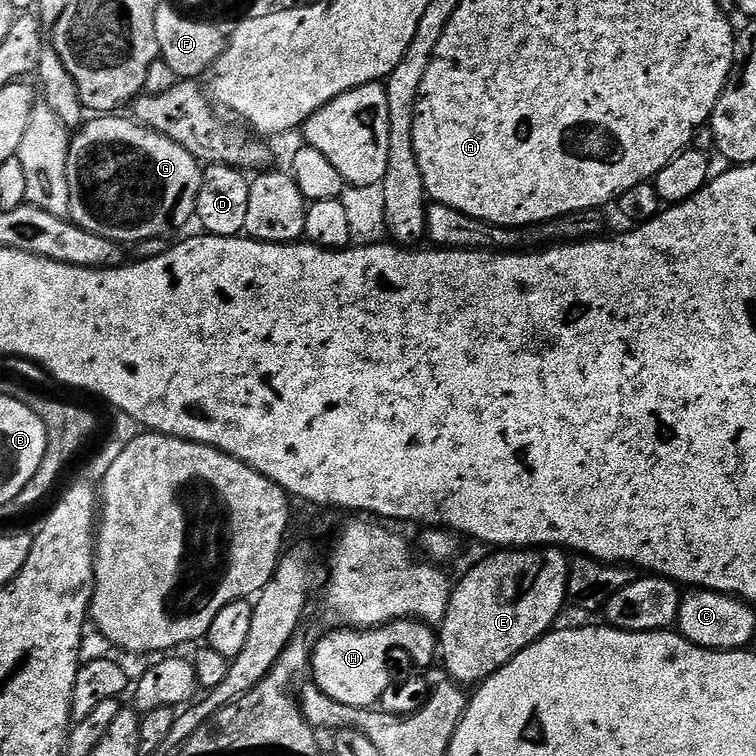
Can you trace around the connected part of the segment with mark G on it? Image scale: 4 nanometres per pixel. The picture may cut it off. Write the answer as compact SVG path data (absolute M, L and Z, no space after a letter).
M100 114L75 129L68 151L71 223L129 246L135 240L156 240L175 228L184 228L196 215L198 190L202 186L202 164L178 142L137 124L124 114Z

